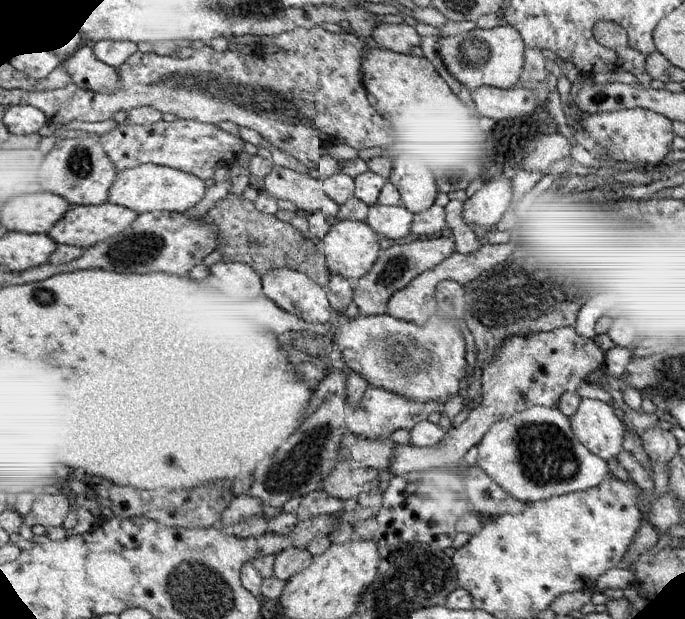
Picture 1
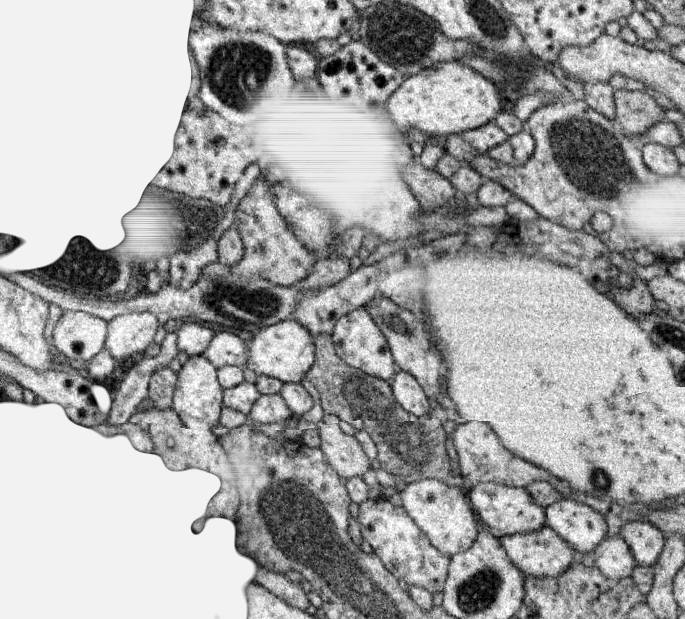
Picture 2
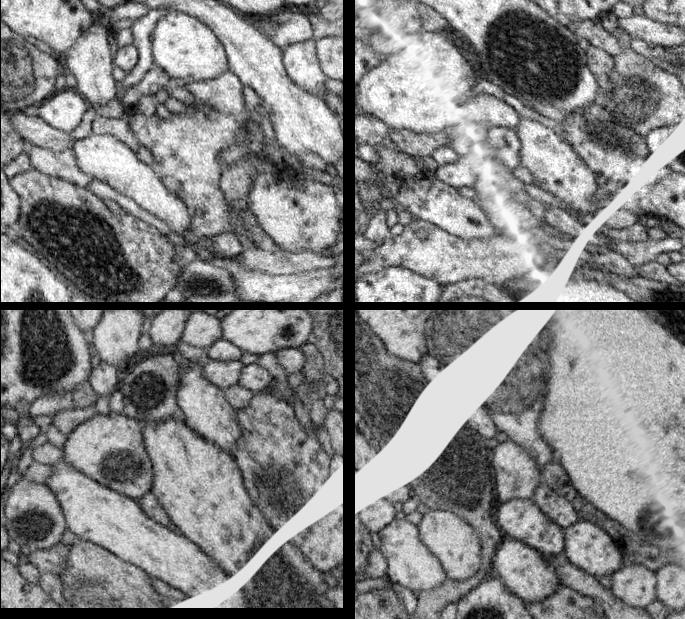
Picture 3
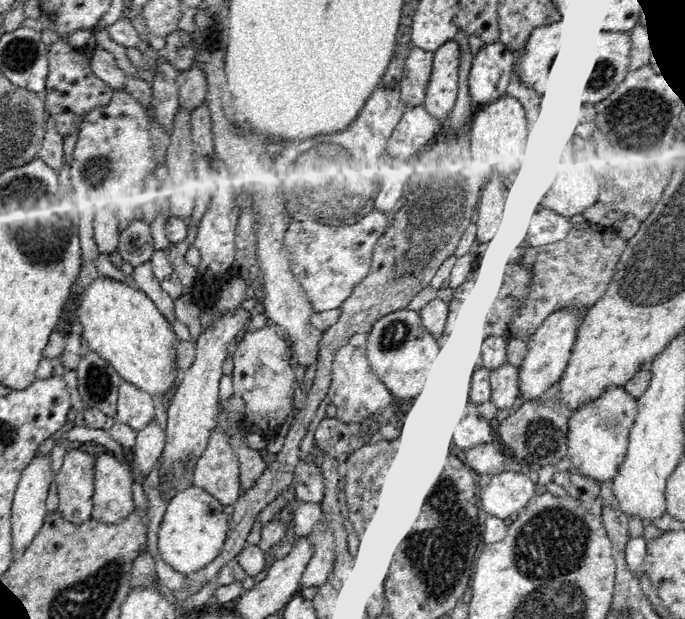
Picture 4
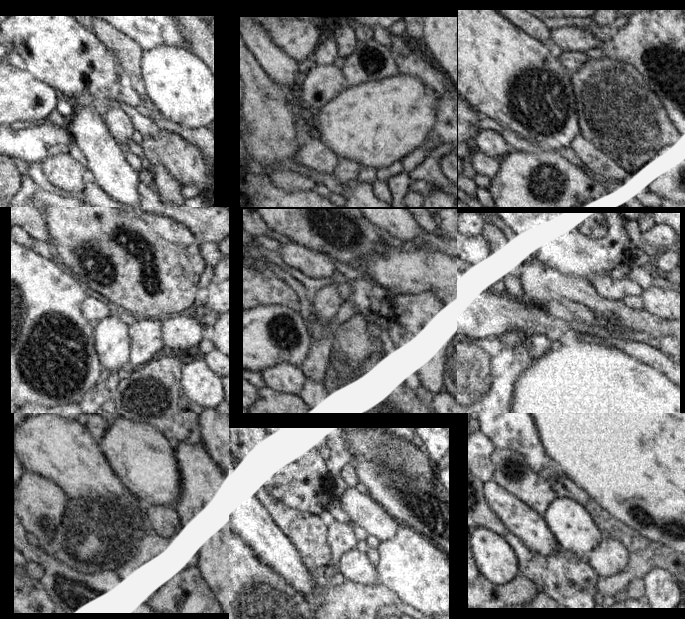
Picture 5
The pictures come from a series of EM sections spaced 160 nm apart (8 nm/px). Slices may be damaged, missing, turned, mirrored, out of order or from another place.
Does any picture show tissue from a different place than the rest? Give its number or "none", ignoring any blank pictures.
none

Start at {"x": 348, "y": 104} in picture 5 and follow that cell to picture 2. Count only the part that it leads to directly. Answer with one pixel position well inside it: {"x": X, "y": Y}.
{"x": 453, "y": 99}

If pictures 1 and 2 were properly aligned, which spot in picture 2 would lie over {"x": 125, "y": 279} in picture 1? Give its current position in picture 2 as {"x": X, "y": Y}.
{"x": 516, "y": 444}

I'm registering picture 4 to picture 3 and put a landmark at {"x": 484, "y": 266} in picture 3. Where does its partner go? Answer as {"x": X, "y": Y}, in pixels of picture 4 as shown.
{"x": 259, "y": 201}

